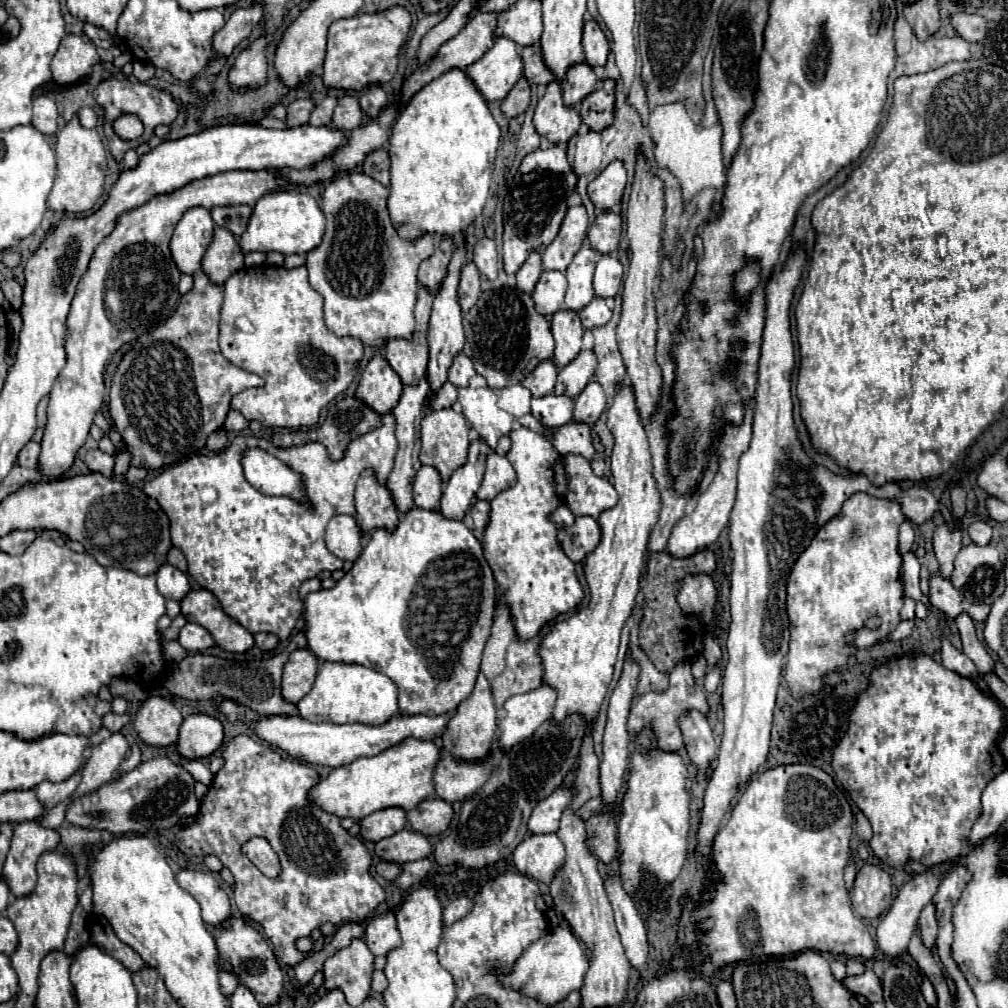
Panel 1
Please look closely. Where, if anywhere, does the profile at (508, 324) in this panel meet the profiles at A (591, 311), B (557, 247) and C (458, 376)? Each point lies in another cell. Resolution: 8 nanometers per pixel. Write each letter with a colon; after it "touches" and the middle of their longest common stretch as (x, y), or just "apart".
A: apart
B: apart
C: touches (470, 359)

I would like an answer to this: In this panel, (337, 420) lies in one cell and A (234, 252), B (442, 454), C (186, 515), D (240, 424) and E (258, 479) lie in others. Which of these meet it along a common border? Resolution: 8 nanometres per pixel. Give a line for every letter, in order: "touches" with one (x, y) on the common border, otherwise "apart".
A: apart
B: apart
C: touches (348, 444)
D: apart
E: apart

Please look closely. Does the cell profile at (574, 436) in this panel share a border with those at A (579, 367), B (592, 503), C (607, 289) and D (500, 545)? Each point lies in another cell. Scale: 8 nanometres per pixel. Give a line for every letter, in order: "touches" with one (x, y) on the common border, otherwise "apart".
A: apart
B: touches (578, 454)
C: apart
D: touches (554, 446)

